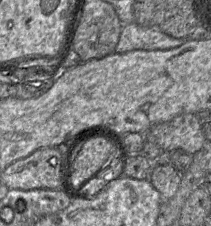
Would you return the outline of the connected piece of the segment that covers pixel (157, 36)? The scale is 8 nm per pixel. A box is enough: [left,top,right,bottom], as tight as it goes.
[114,22,187,53]

